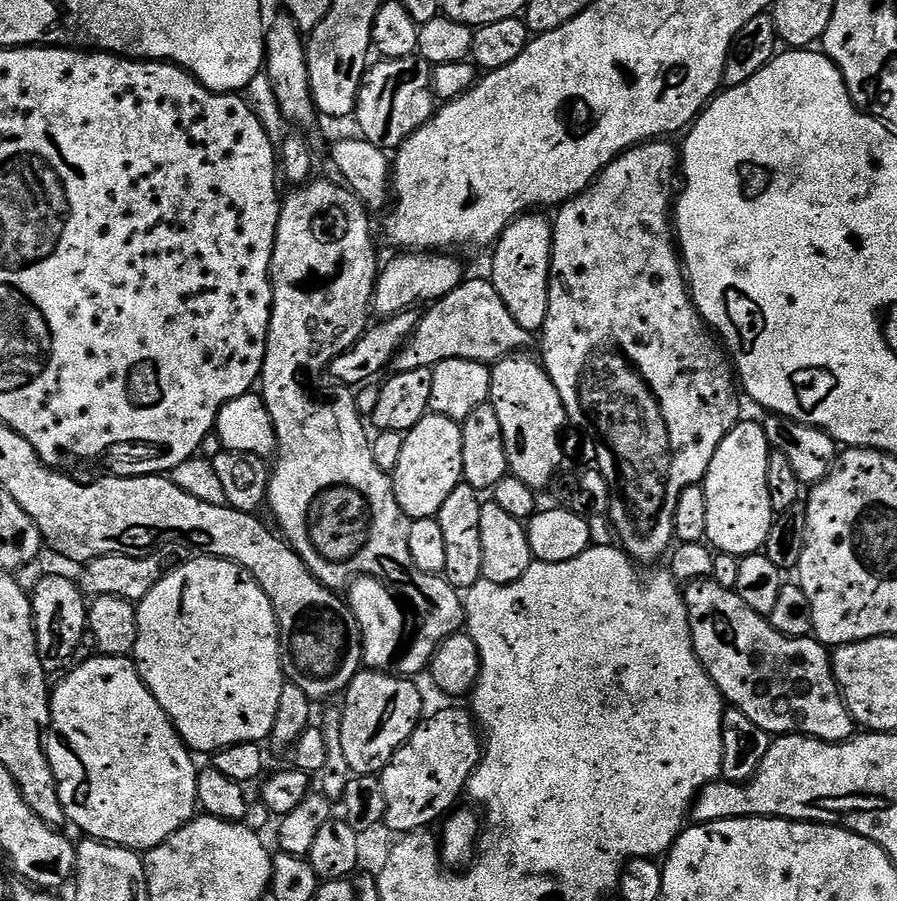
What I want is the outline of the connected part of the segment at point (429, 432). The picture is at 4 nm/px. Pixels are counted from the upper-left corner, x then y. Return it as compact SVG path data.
M425 414L406 433L398 466L390 475L398 506L407 514L409 521L435 518L442 510L442 502L446 502L454 486L464 479L461 425L445 416Z

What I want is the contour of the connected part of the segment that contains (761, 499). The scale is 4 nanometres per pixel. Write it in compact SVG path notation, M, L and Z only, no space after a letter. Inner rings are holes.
M741 419L722 438L702 487L706 498L707 543L716 552L725 552L737 558L757 555L770 534L774 513L770 506L770 489L766 486L766 462L770 455L763 423Z

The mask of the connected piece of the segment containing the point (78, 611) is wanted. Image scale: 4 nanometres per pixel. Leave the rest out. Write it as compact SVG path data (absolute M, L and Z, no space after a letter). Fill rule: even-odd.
M45 574L30 593L32 597L32 625L36 627L36 652L45 669L52 670L63 660L72 660L74 650L85 639L88 626L88 604L79 583L70 578Z

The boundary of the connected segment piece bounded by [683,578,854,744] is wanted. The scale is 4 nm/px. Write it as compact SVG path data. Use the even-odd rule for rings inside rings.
M710 578L691 581L683 593L690 618L692 648L708 672L708 677L731 707L742 710L750 722L769 734L812 736L815 740L829 740L831 744L852 739L854 721L844 704L844 697L836 687L830 652L825 645L807 636L783 636L772 628L765 617L750 610L750 606L742 602L736 591L718 586L718 582Z

